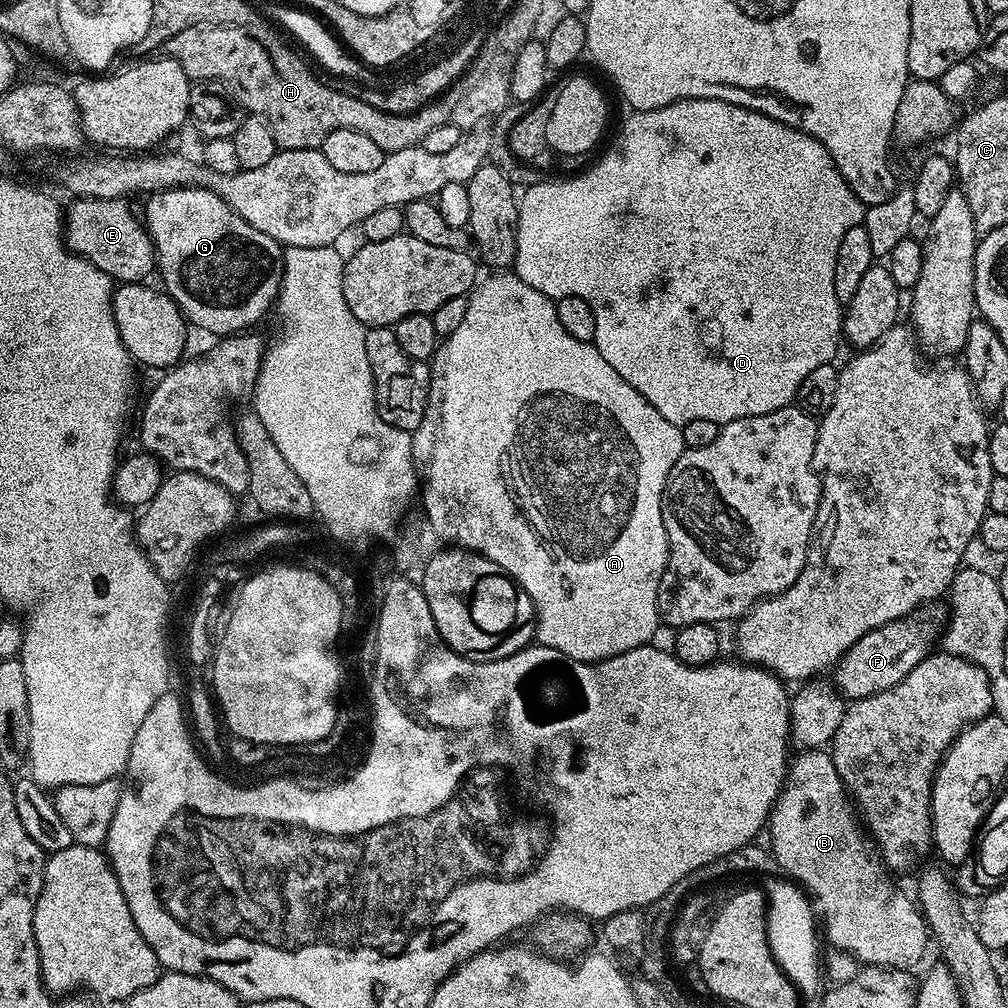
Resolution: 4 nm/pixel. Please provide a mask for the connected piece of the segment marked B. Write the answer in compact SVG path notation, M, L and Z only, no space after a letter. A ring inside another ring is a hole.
M810 748L801 751L799 755L797 760L795 757L788 765L784 786L772 805L772 815L768 818L766 836L768 832L769 838L772 839L771 853L779 867L784 872L788 871L787 875L806 889L819 919L824 919L822 932L823 935L824 932L828 935L828 944L833 949L848 952L864 966L879 966L893 970L911 969L911 964L916 964L923 958L924 947L930 944L928 926L919 907L909 897L908 901L892 885L891 878L887 876L889 873L886 871L886 865L880 859L873 841L866 835L863 827L856 828L857 817L832 761L831 751Z

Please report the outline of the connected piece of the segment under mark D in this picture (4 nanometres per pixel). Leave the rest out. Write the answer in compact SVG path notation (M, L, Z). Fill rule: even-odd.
M690 98L678 100L654 110L645 112L632 110L627 114L629 116L625 118L616 141L605 150L604 157L589 172L584 172L581 176L572 176L569 180L544 180L541 184L532 184L525 192L519 193L520 213L516 219L516 263L514 265L516 275L522 278L522 282L526 282L526 286L534 286L534 290L546 294L553 302L567 296L585 300L590 310L594 310L596 349L600 351L602 358L606 358L606 362L610 362L610 366L614 366L614 370L618 370L618 374L622 374L622 378L626 378L626 382L630 382L630 386L634 386L634 390L638 390L638 394L642 394L642 398L646 398L646 402L650 402L650 406L654 406L654 410L658 410L658 414L662 414L662 418L666 418L666 422L683 426L686 422L694 422L697 418L706 418L706 422L723 426L738 418L770 414L779 408L789 407L795 401L796 391L802 386L806 374L818 370L818 366L831 364L837 359L836 351L839 350L840 344L842 345L842 305L838 294L834 294L834 262L838 258L838 246L842 243L846 230L850 230L850 226L863 224L865 204L856 196L854 190L846 182L846 178L842 178L834 158L822 142L814 139L809 132L791 128L790 125L783 124L781 120L775 120L763 111L738 107L736 104L731 104L729 100Z

